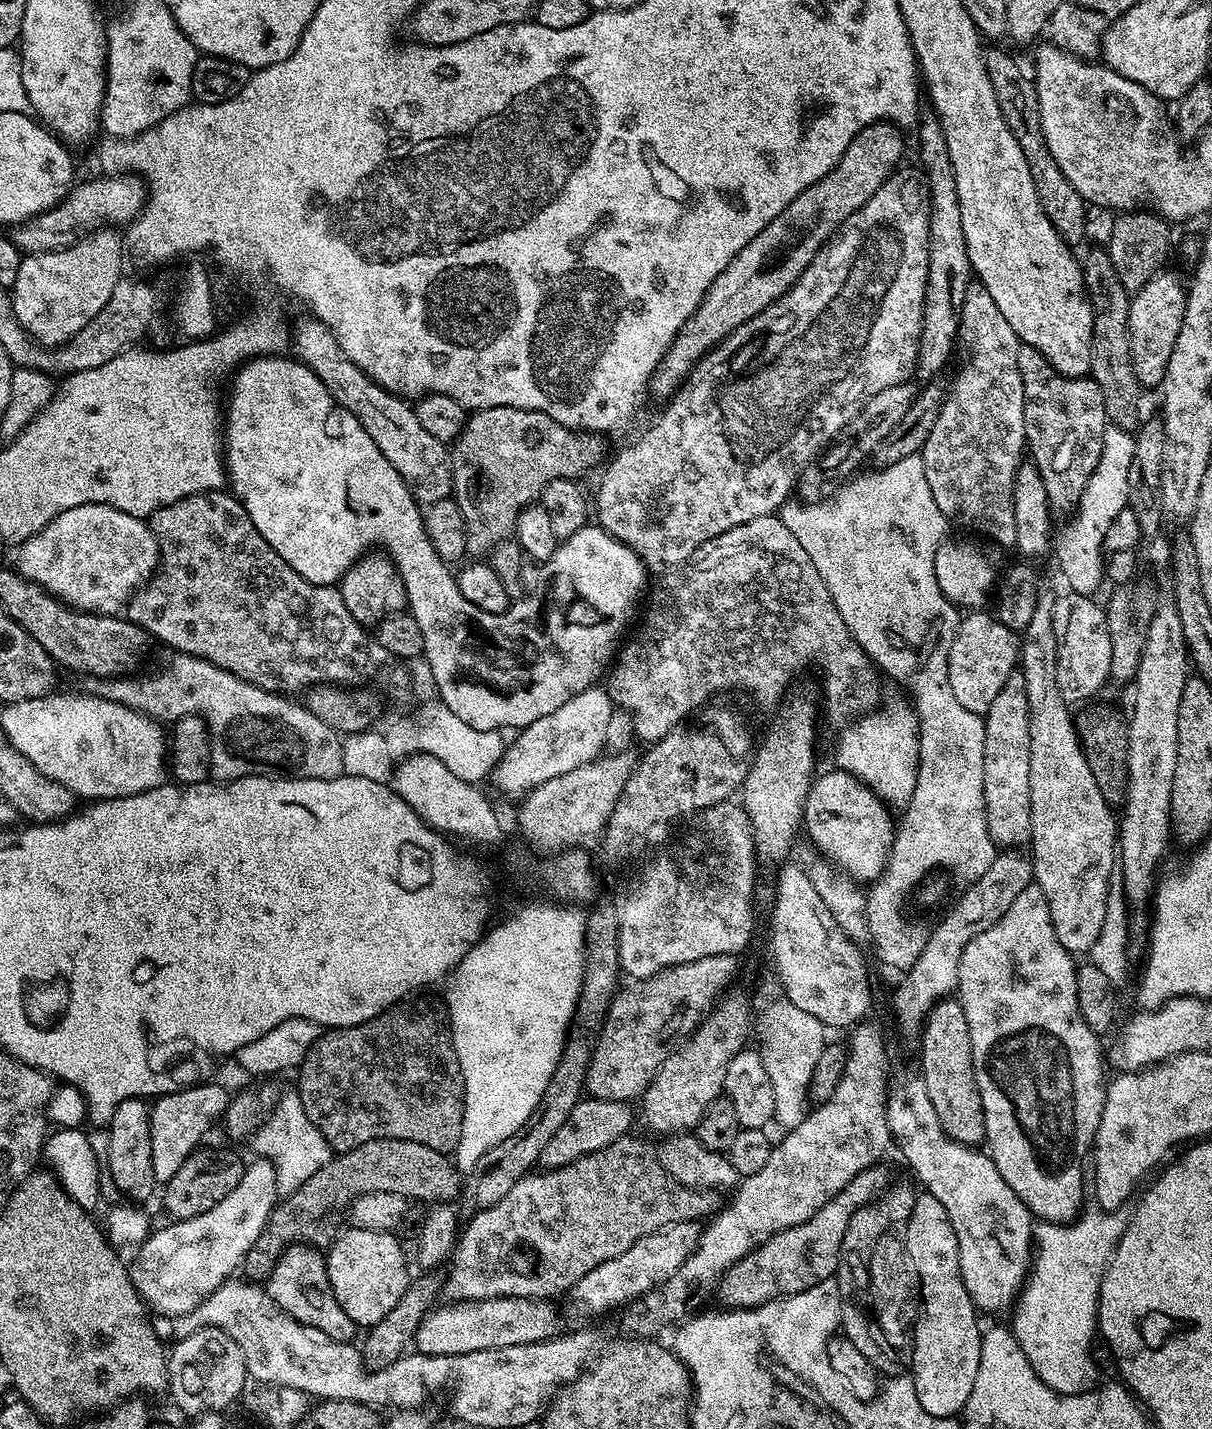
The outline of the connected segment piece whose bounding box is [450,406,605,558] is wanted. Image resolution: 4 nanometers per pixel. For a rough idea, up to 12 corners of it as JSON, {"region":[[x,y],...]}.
{"region":[[481,408],[450,445],[472,558],[503,545],[599,435],[541,412]]}

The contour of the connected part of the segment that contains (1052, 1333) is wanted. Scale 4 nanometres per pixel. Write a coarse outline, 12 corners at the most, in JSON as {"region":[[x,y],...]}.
{"region":[[1120,1212],[1034,1228],[1010,1331],[1050,1390],[1097,1387]]}

